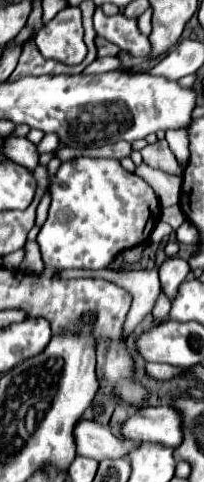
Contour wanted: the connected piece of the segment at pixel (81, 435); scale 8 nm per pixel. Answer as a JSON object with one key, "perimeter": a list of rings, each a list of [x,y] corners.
{"perimeter":[[[82,420],[74,428],[74,438],[76,438],[78,454],[96,460],[128,458],[130,452],[136,448],[136,444],[132,444],[130,440],[120,440],[110,432],[110,428],[90,420]]]}

